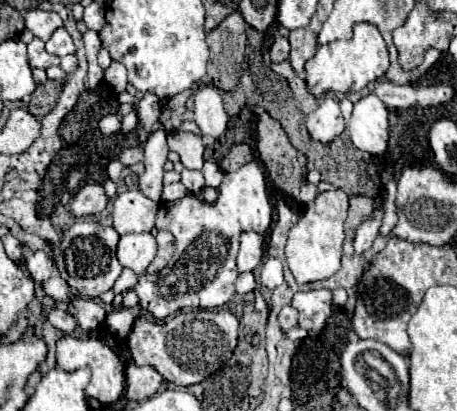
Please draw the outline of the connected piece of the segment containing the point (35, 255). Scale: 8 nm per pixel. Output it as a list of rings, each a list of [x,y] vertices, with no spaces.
[[[28,249],[24,253],[24,257],[26,257],[28,271],[30,271],[30,275],[32,275],[32,279],[36,283],[42,283],[42,281],[46,281],[46,279],[52,277],[52,271],[54,271],[56,265],[54,265],[52,257],[46,251],[30,251]]]

